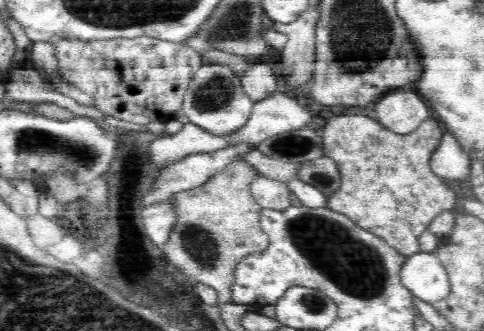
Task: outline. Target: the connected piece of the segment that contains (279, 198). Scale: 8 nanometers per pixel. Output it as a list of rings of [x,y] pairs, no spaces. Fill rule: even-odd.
[[[261,175],[251,183],[251,193],[262,210],[284,210],[292,206],[287,184]]]

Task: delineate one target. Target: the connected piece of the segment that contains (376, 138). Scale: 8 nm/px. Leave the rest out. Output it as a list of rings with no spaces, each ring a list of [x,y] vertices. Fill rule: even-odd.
[[[344,114],[330,118],[320,132],[320,136],[324,155],[338,163],[341,186],[336,193],[327,197],[326,207],[334,213],[350,218],[356,226],[383,238],[389,246],[406,258],[421,252],[420,234],[428,231],[430,222],[437,214],[454,208],[456,204],[454,186],[450,186],[448,180],[438,177],[431,169],[431,155],[439,149],[445,132],[434,119],[422,122],[415,132],[396,134],[364,114]]]

